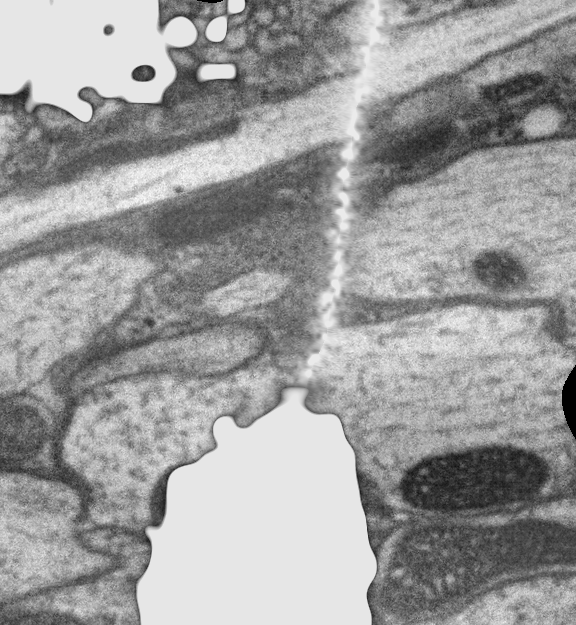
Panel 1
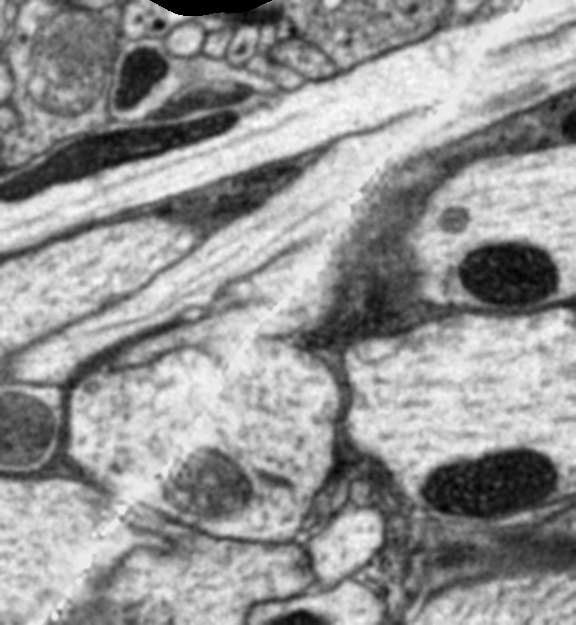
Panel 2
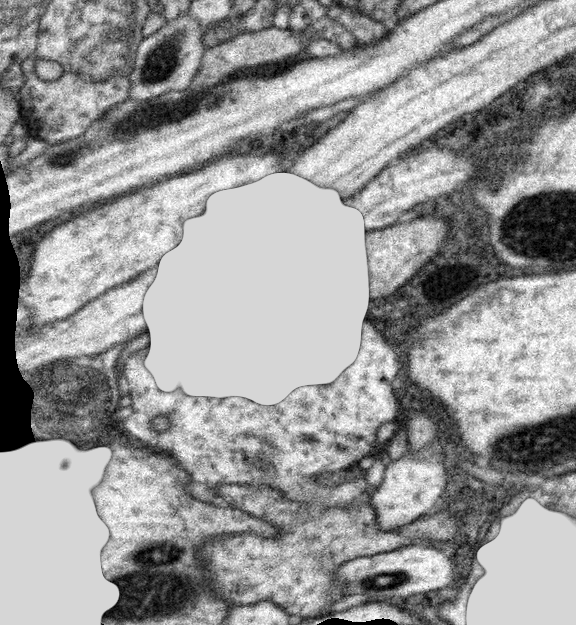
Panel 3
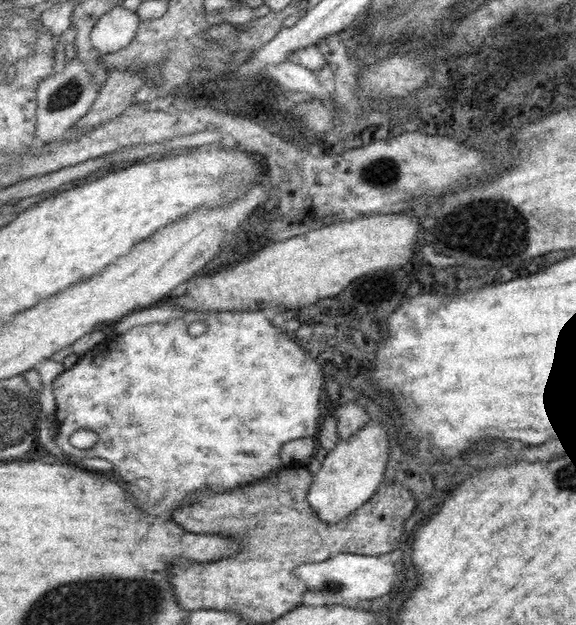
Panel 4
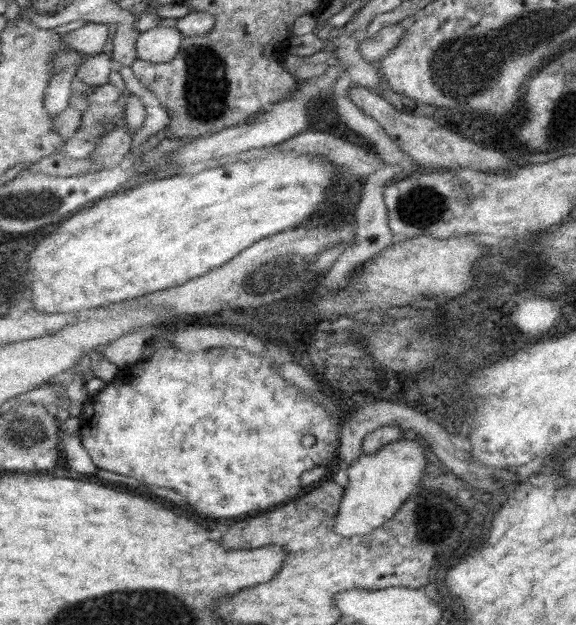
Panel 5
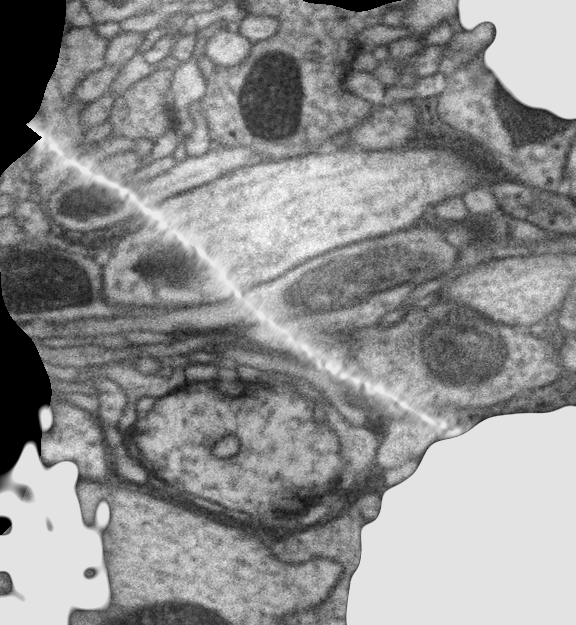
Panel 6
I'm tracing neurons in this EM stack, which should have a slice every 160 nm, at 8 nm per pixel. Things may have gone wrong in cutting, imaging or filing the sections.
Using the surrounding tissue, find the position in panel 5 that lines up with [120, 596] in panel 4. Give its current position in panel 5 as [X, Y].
[131, 612]

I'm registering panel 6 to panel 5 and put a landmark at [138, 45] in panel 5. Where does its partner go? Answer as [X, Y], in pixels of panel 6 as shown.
[207, 48]

